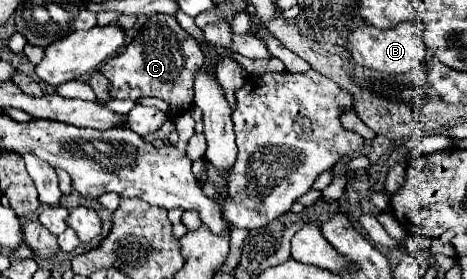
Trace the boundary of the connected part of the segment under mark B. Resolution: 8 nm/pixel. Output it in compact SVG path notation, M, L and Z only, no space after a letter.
M403 21L397 27L387 29L387 31L375 29L373 25L363 25L349 35L349 51L355 63L363 67L385 71L385 73L407 73L415 69L417 65L421 65L425 59L425 45L421 37L423 35L421 35L419 21Z

